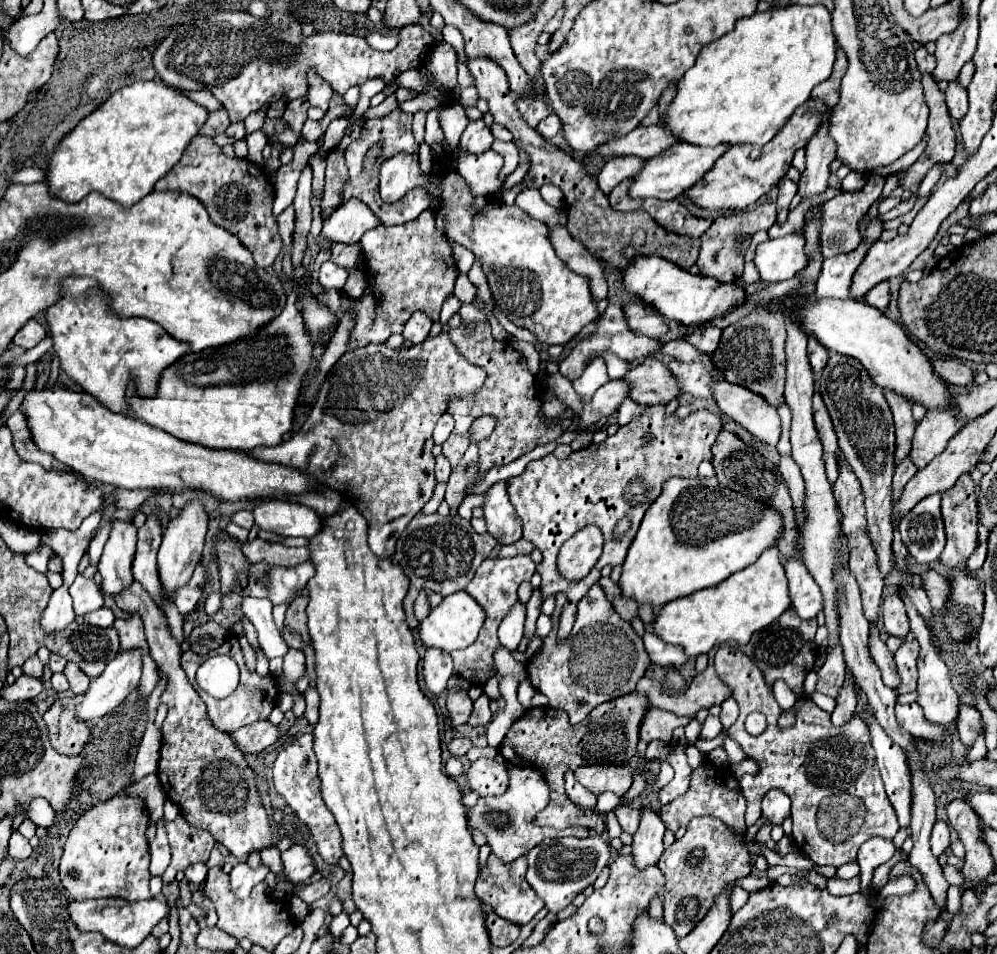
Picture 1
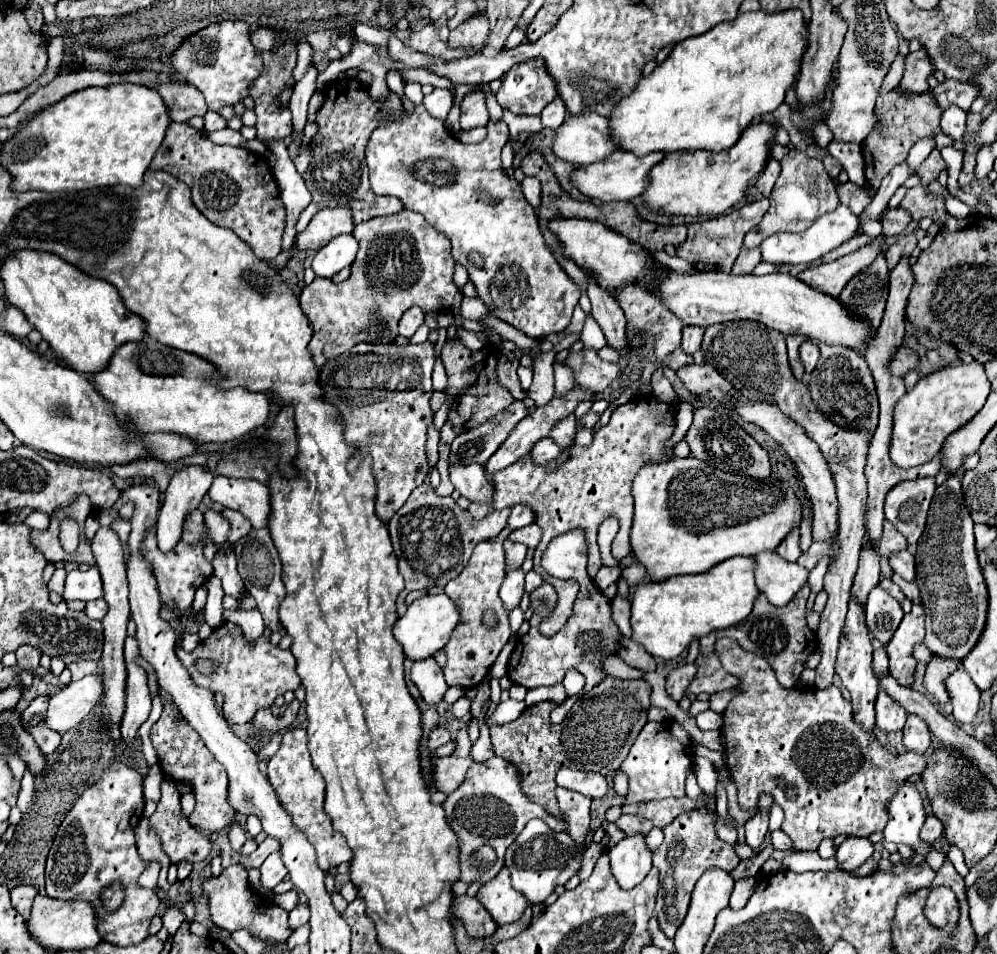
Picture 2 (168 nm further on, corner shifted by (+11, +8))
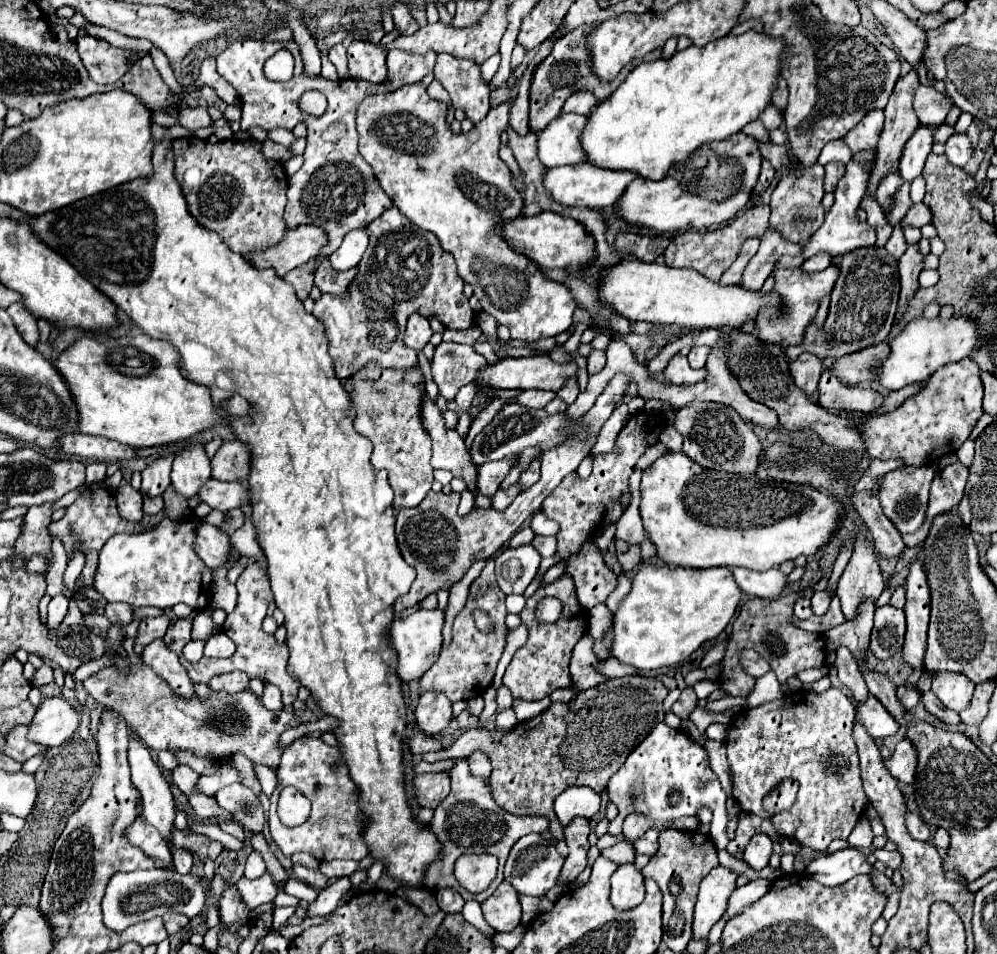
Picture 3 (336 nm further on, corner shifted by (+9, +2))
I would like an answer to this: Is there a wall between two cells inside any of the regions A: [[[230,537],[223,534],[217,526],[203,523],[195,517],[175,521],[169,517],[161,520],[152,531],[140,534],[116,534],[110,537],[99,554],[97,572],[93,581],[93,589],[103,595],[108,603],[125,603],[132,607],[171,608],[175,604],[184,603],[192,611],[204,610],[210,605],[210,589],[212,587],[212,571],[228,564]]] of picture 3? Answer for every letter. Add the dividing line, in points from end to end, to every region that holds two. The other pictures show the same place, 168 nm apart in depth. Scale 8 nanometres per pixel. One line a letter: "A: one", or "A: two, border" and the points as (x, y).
A: two, border (201, 522), (194, 529), (193, 549), (212, 570)

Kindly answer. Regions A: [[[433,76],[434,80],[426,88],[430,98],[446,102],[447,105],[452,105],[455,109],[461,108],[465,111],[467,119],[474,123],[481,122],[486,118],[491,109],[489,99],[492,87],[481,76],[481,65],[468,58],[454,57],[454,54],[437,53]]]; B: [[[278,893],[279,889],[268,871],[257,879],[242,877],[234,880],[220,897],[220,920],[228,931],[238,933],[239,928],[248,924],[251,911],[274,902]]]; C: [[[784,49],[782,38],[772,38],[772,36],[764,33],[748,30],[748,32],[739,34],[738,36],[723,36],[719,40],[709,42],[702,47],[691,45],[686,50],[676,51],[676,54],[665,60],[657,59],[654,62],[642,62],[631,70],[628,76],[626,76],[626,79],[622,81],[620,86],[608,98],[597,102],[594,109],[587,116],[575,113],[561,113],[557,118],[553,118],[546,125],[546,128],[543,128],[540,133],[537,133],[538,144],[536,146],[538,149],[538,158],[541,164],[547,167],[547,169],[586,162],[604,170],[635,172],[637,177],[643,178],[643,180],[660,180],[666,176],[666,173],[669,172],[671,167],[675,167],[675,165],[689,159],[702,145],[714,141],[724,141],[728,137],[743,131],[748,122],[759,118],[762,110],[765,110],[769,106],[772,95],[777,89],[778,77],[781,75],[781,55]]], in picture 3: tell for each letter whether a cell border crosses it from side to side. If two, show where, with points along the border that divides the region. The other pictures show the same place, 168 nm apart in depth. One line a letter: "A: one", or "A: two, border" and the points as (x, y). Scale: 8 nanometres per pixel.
A: two, border (435, 78), (448, 94), (450, 104)
B: two, border (234, 881), (241, 900), (250, 911)
C: two, border (587, 116), (579, 138), (579, 145), (585, 155), (585, 161)

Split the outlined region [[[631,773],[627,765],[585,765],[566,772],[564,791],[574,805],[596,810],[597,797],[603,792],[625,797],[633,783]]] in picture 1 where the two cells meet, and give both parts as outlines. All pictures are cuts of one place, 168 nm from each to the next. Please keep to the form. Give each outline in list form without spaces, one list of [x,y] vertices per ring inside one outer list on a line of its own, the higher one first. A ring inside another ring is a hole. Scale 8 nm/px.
[[[585,765],[573,771],[576,783],[582,784],[584,788],[587,788],[588,792],[592,792],[599,796],[601,793],[609,791],[619,798],[621,798],[621,796],[625,797],[625,793],[629,791],[633,783],[633,776],[631,773],[627,765],[623,765],[622,767],[619,767],[619,765]]]
[[[567,771],[564,776],[564,791],[567,793],[568,800],[574,805],[596,810],[598,796],[588,792],[582,784],[576,783],[573,771]]]

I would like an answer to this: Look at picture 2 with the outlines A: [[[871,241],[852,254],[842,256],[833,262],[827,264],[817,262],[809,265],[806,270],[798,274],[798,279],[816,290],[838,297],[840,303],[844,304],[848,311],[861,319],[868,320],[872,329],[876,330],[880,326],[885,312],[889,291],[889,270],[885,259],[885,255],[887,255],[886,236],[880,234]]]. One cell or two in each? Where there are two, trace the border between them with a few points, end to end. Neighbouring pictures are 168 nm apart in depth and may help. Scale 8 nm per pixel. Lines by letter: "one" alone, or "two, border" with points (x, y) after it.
A: two, border (884, 255), (880, 254), (864, 269), (861, 269), (841, 289), (838, 296)

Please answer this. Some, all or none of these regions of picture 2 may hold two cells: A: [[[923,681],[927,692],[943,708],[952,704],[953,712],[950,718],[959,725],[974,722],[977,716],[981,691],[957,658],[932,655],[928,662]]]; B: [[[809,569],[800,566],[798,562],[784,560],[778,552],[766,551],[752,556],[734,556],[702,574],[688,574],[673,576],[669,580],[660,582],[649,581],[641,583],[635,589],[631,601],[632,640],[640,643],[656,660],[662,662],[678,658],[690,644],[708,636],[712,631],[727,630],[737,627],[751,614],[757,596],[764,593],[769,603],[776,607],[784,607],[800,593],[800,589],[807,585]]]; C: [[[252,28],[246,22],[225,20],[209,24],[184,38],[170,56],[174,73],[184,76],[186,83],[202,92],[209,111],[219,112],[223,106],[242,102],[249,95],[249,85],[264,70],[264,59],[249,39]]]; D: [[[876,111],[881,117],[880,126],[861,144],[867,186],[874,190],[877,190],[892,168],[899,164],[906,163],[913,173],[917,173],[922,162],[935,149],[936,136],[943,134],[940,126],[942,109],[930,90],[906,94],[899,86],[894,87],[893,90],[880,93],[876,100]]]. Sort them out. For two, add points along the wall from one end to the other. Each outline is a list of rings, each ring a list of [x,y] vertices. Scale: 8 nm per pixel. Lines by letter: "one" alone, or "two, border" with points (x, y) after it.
A: two, border (961, 666), (944, 680), (944, 686), (947, 689), (951, 702)
B: two, border (755, 556), (754, 577), (755, 584), (760, 592)
C: one
D: two, border (934, 140), (930, 138), (920, 139), (908, 151), (905, 162)

